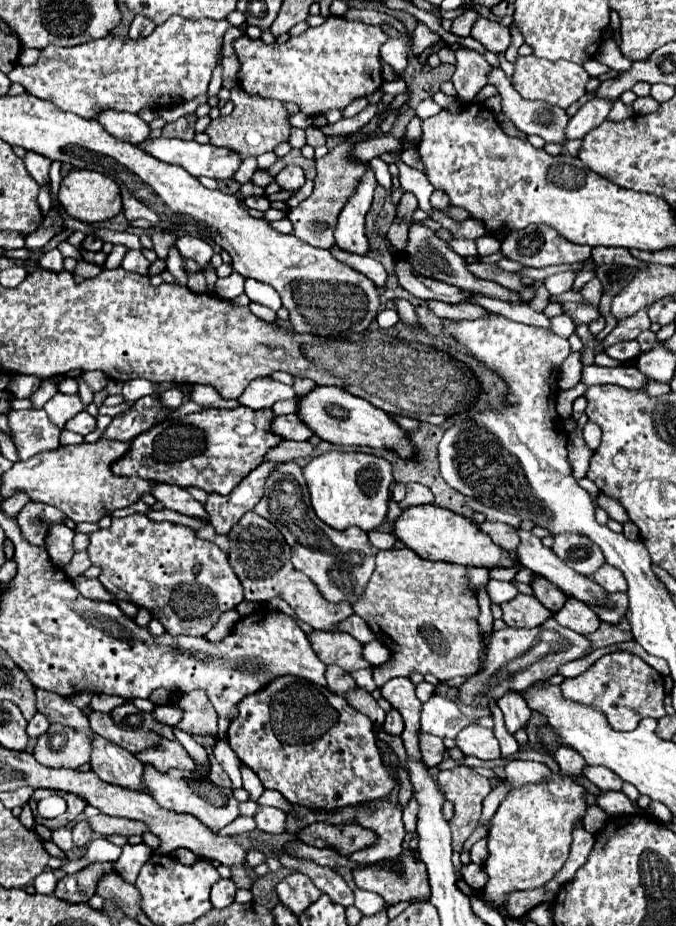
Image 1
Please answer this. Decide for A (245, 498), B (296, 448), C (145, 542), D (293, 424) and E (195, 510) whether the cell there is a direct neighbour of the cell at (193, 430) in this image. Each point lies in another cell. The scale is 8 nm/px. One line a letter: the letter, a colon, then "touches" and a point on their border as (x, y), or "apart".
A: touches (237, 484)
B: touches (268, 450)
C: apart
D: touches (272, 431)
E: touches (171, 483)

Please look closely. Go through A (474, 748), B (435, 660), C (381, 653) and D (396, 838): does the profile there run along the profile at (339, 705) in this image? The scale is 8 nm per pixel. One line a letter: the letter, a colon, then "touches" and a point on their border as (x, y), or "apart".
A: apart
B: apart
C: apart
D: touches (378, 800)

